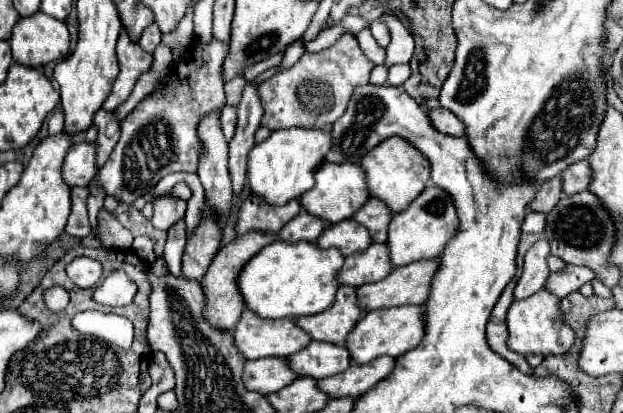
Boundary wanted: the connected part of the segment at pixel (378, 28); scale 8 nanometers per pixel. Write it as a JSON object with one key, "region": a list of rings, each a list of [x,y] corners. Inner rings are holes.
{"region":[[[373,20],[371,22],[371,26],[369,26],[369,30],[371,30],[371,34],[373,34],[373,38],[379,42],[379,46],[383,46],[383,48],[387,48],[389,46],[389,34],[387,34],[387,24],[383,22],[383,20]]]}

